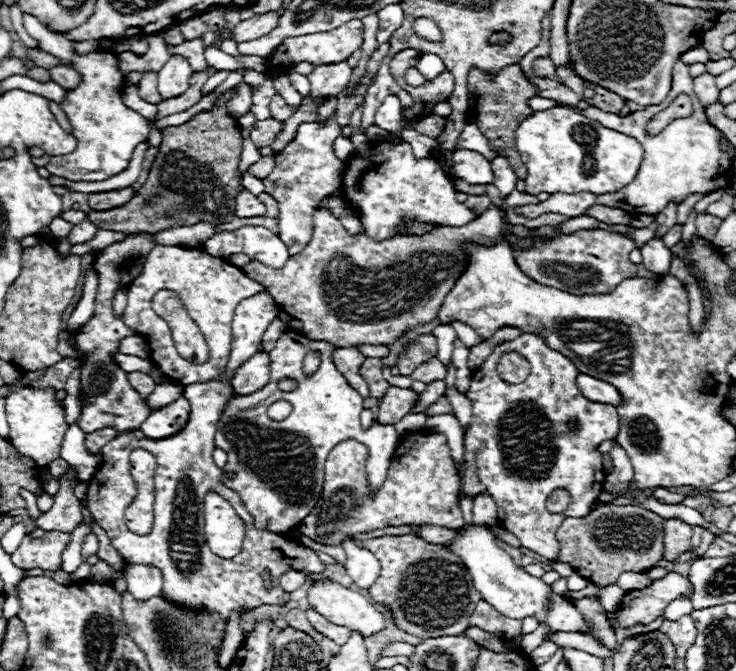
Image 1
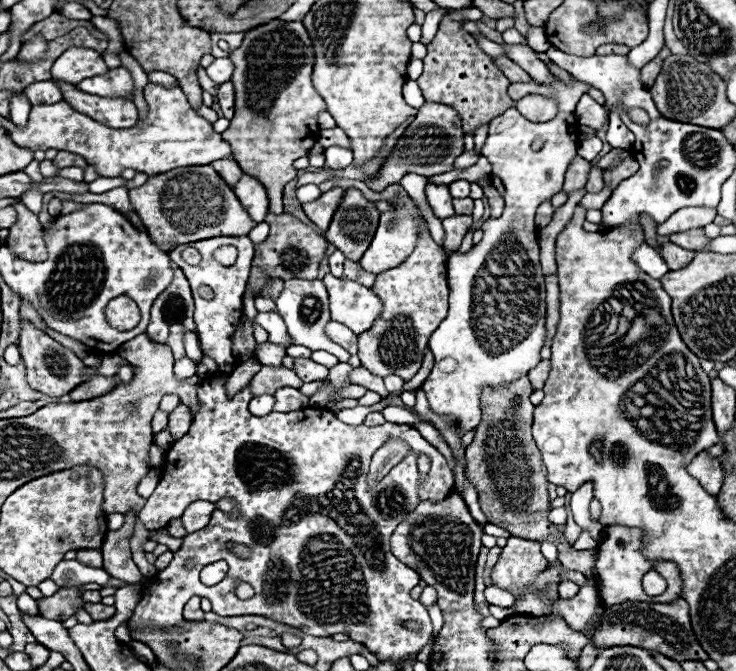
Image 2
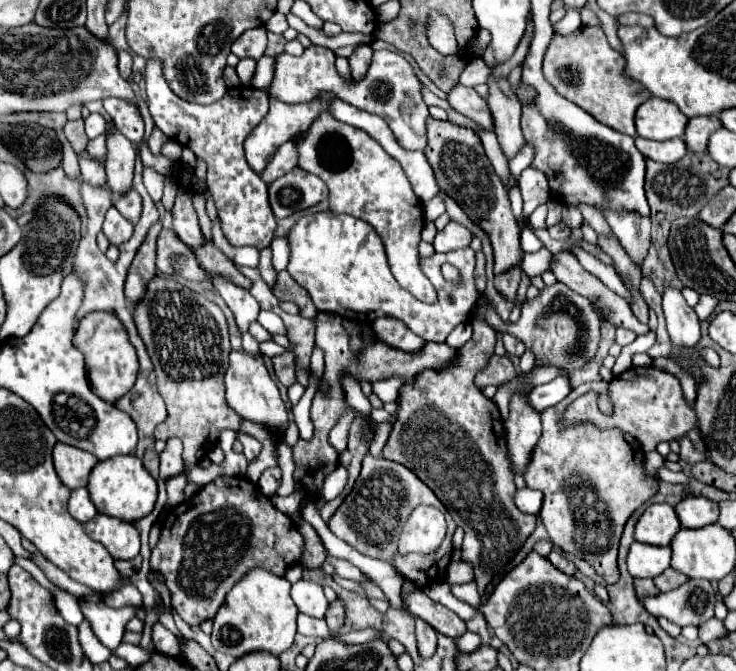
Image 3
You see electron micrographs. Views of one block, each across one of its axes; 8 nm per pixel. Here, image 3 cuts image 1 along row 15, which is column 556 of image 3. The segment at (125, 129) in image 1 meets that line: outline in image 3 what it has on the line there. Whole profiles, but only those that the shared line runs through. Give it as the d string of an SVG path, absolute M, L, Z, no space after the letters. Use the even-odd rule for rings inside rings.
M566 10L566 16L558 24L554 24L554 30L560 32L560 34L568 34L568 32L572 32L572 30L576 30L581 26L580 12L578 10Z

